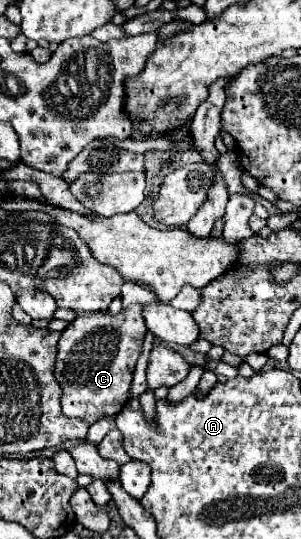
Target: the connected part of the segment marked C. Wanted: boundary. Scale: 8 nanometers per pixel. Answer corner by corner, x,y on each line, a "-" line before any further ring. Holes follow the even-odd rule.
133,304
119,314
97,312
77,316
61,334
55,376
61,384
61,406
65,416
81,418
87,424
95,424
103,416
115,416
129,400
133,382
133,370
141,354
141,344
147,326
143,318
143,306
-
71,354
71,368
69,368

